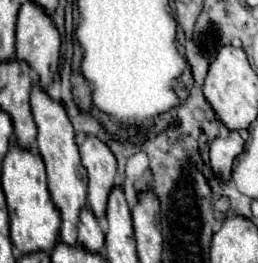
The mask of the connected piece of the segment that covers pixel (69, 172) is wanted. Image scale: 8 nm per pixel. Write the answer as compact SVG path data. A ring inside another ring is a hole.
M36 80L32 86L32 114L34 122L38 126L38 138L36 146L38 152L46 164L46 174L48 174L48 190L52 196L52 202L62 214L62 230L60 230L60 240L66 244L76 244L76 224L78 224L78 214L80 208L86 206L86 186L88 186L88 176L84 166L80 164L80 154L78 146L74 140L74 128L72 122L66 116L64 106L58 100L52 100L48 92L40 86Z

